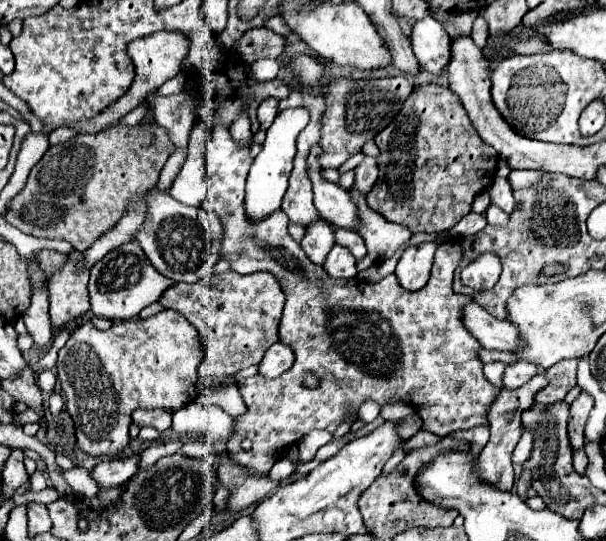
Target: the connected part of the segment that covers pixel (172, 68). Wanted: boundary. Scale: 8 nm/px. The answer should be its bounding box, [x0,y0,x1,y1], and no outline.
[68,31,190,133]

